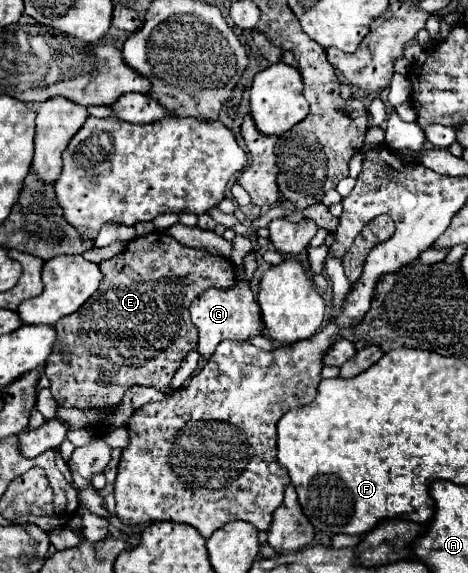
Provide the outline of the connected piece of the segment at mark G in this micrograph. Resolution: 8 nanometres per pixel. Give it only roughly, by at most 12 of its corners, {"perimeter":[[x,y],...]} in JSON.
{"perimeter":[[236,269],[228,291],[208,289],[190,305],[198,353],[224,339],[262,335],[260,307]]}

